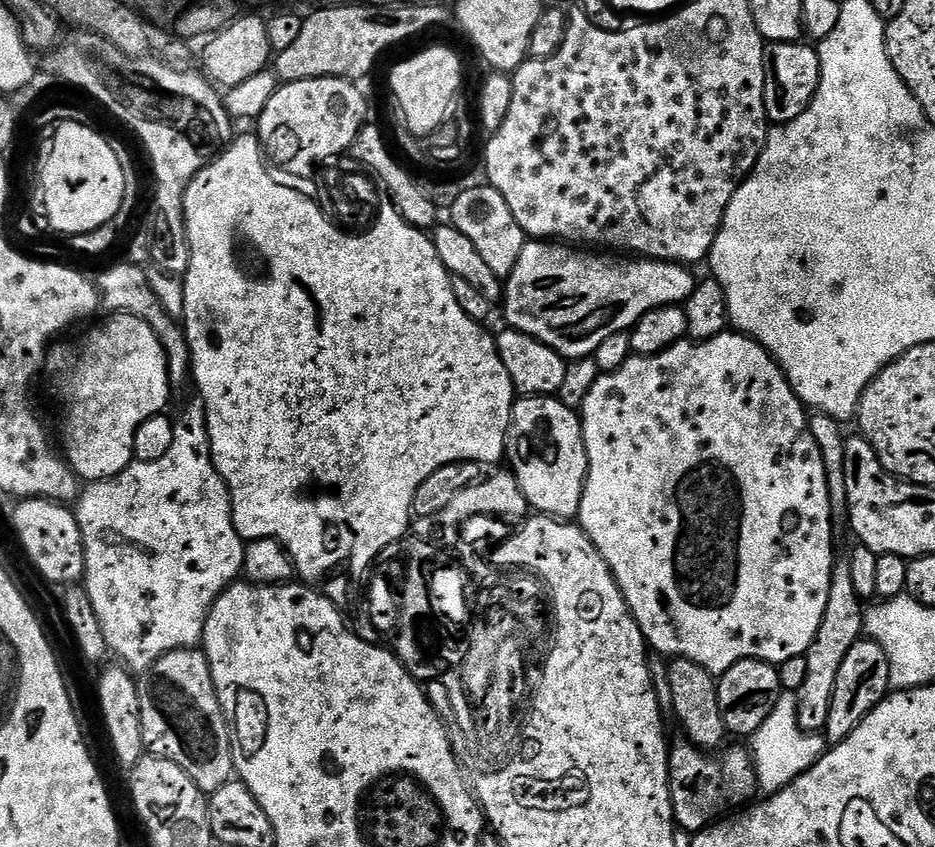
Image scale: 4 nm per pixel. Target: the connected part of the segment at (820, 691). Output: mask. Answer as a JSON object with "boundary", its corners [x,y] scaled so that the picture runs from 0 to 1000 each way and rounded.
{"boundary":[[[906,659],[895,660],[890,667],[890,691],[888,706],[883,706],[883,725],[879,725],[879,739],[875,739],[875,749],[862,771],[862,802],[849,819],[853,857],[860,864],[880,865],[888,843],[888,829],[892,824],[892,805],[896,805],[896,791],[905,772],[909,772],[909,763],[925,750],[925,721],[925,714],[909,682],[909,664]]]}

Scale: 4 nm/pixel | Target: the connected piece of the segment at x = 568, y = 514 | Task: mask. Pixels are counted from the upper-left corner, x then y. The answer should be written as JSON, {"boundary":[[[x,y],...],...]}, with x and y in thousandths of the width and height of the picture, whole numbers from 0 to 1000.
{"boundary":[[[561,468],[548,479],[548,502],[543,504],[541,543],[545,556],[552,563],[558,583],[563,583],[566,601],[583,609],[594,609],[611,615],[620,608],[620,594],[625,582],[625,566],[629,562],[629,537],[625,525],[625,509],[620,492],[613,483],[605,481],[595,468]]]}

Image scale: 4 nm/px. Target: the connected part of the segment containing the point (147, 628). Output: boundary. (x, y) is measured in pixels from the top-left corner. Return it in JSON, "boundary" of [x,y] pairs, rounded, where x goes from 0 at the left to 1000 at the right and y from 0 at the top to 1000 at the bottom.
{"boundary":[[[217,481],[201,482],[193,492],[186,496],[186,522],[182,522],[182,531],[173,536],[165,545],[145,543],[137,549],[137,554],[127,557],[119,567],[104,567],[95,570],[87,580],[79,595],[81,615],[88,626],[90,641],[90,684],[88,693],[96,701],[96,711],[101,711],[101,725],[105,725],[105,734],[109,739],[109,749],[113,753],[117,766],[129,774],[132,783],[142,795],[154,796],[163,787],[163,783],[173,777],[178,771],[191,765],[207,765],[217,757],[220,730],[229,715],[229,711],[247,689],[258,684],[261,674],[261,643],[262,639],[255,630],[248,615],[248,584],[239,564],[227,544],[227,528],[222,511],[222,492],[218,490]]]}

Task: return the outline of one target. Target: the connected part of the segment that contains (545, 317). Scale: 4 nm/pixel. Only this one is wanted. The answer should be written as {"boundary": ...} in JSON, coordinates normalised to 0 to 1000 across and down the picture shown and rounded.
{"boundary":[[[570,282],[561,287],[558,305],[554,305],[554,314],[550,314],[550,319],[541,328],[537,360],[539,359],[539,373],[543,377],[542,386],[579,401],[609,426],[620,427],[636,418],[640,409],[644,409],[644,404],[648,404],[652,394],[672,392],[695,366],[713,359],[730,360],[745,338],[745,327],[740,327],[733,313],[688,305],[658,307],[655,302],[658,301],[621,295],[603,286]]]}

